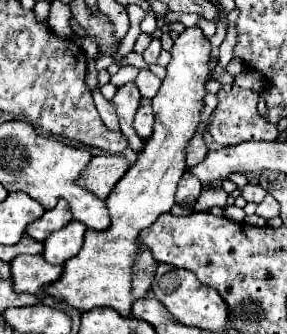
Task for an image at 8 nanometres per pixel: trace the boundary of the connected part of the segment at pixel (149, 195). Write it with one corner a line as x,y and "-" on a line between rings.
199,26
187,28
175,38
171,62
167,64
167,76
163,78
161,88
153,98
153,136
145,142
137,162
127,170
127,174
117,182
111,196
107,198
111,228
107,232
85,232
85,244
81,252
67,260
63,266
63,276
47,286
47,294
55,300
61,300
83,312
111,306
123,318
131,318
133,302
149,294
157,262
151,256
151,250
139,240
139,232
151,226
161,214
171,212
175,206
177,182
187,170
185,148
197,134
197,126
201,122
199,116
205,106
205,82
211,80
213,72
209,62
211,44

